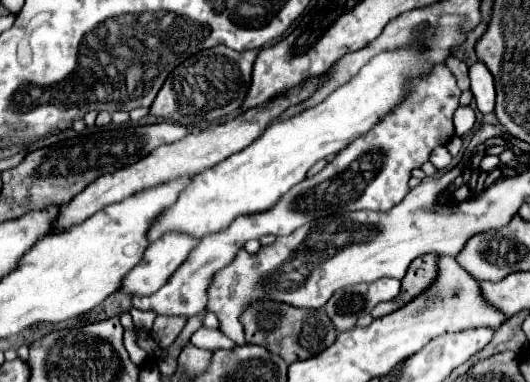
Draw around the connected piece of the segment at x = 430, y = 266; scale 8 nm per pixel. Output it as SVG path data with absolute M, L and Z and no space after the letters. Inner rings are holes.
M421 255L419 259L415 259L415 263L411 263L411 267L407 269L407 275L401 279L401 293L393 299L393 301L387 301L387 303L379 303L371 315L373 317L383 317L383 315L389 315L393 311L397 311L399 307L403 307L405 303L413 301L417 295L421 295L425 289L429 289L437 275L439 275L439 255Z

